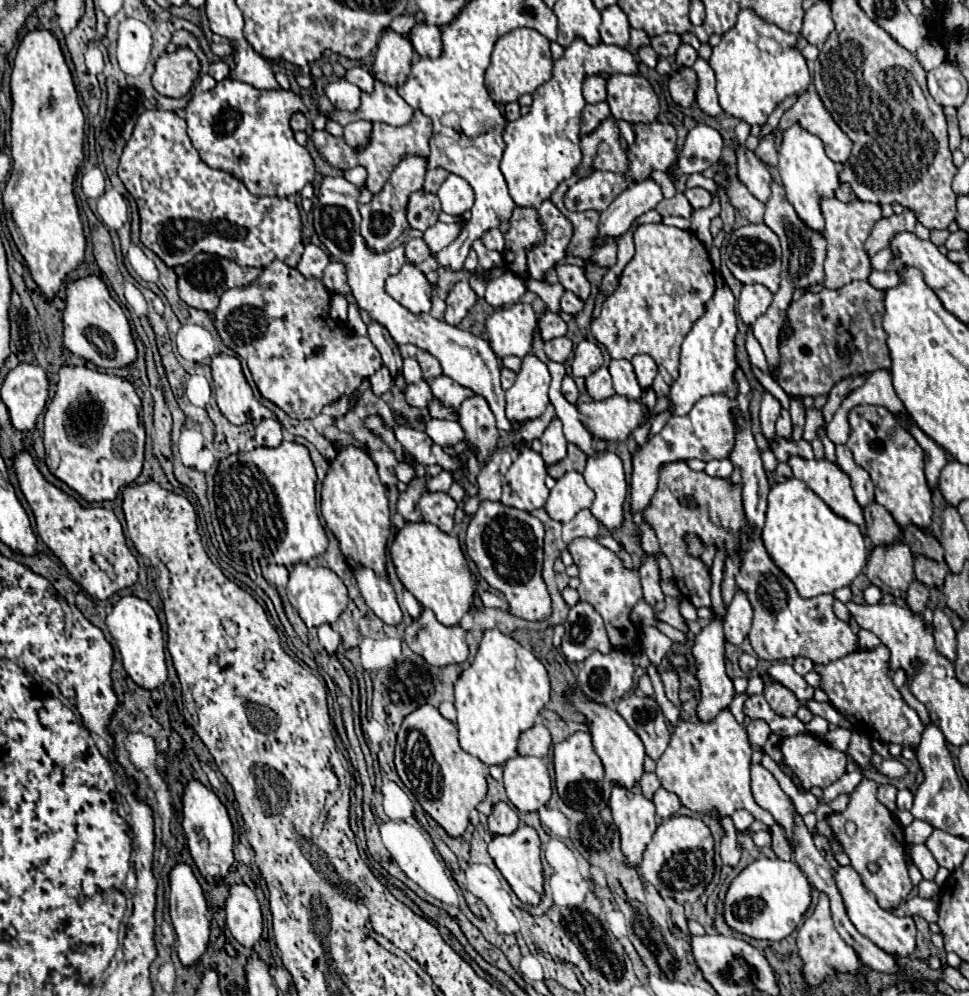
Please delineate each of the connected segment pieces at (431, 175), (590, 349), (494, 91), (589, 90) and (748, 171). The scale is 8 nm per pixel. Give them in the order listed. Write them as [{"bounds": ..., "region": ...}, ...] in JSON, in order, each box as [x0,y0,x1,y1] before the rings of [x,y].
[{"bounds":[424,170,448,192],"region":[[[428,170],[426,172],[426,182],[424,182],[424,190],[426,192],[438,192],[440,184],[444,182],[444,178],[448,178],[448,170]]]},{"bounds":[572,340,602,376],"region":[[[582,340],[576,350],[574,350],[574,360],[572,360],[572,374],[574,376],[590,376],[592,372],[596,372],[602,366],[602,352],[600,348],[590,342],[590,340]]]},{"bounds":[486,28,552,102],"region":[[[516,28],[504,34],[492,52],[492,62],[486,70],[486,86],[490,90],[490,98],[500,102],[516,102],[522,94],[532,94],[538,86],[552,78],[552,54],[550,42],[540,32],[530,28]]]},{"bounds":[584,76,606,104],"region":[[[588,76],[584,80],[584,98],[588,104],[606,100],[606,80],[602,76]]]},{"bounds":[736,148,772,202],"region":[[[736,148],[736,156],[738,156],[740,182],[744,182],[744,186],[750,190],[754,198],[758,198],[760,202],[768,202],[770,182],[772,182],[768,166],[760,162],[748,148]]]}]

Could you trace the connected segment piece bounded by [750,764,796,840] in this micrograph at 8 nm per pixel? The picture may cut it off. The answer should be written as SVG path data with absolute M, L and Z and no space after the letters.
M752 764L750 776L752 776L754 800L762 808L766 808L778 824L782 824L786 828L786 836L790 840L792 830L794 830L794 816L796 816L796 808L794 808L792 800L784 794L784 790L778 786L776 778L762 764Z

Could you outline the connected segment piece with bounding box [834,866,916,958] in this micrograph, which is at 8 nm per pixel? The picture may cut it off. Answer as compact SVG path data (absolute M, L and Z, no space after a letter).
M840 866L840 870L834 874L834 878L836 878L836 886L838 886L838 890L840 890L842 898L844 898L848 918L852 920L852 924L856 926L856 930L860 934L870 938L878 948L882 948L888 954L896 954L896 956L902 956L902 958L914 956L914 950L916 950L916 925L912 918L908 918L908 916L900 918L900 916L894 916L894 914L882 910L876 904L874 894L862 884L860 876L856 874L856 870L852 866Z

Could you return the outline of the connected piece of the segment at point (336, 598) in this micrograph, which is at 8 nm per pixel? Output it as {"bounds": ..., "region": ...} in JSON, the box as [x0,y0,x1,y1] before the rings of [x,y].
{"bounds":[286,562,348,628],"region":[[[302,562],[292,566],[286,590],[288,590],[290,604],[298,610],[300,618],[306,622],[308,628],[336,622],[336,618],[344,612],[344,608],[348,604],[348,590],[344,586],[342,578],[338,578],[336,572],[332,572],[330,568],[324,568],[324,566],[310,566],[310,564],[302,564]]]}

